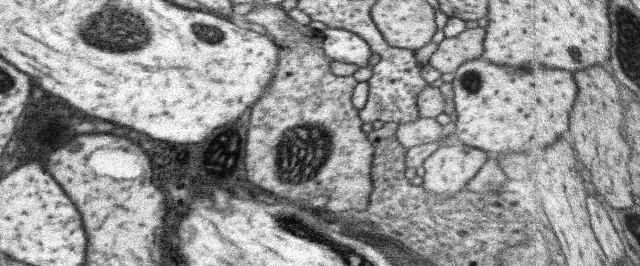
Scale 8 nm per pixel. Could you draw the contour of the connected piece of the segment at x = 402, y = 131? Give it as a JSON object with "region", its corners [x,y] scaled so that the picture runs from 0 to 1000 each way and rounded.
{"region":[[[655,444],[641,462],[625,462],[617,500],[620,526],[636,560],[688,530],[698,508],[703,511],[698,477],[681,459],[680,444]]]}

